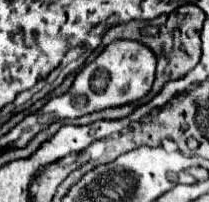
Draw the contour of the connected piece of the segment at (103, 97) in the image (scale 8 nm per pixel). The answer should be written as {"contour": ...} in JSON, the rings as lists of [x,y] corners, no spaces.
{"contour":[[[115,40],[103,48],[103,52],[83,66],[83,70],[75,76],[73,86],[63,94],[55,96],[47,102],[47,126],[61,118],[79,118],[83,114],[91,114],[109,106],[121,106],[133,100],[143,98],[153,84],[157,58],[143,42],[135,40]]]}

